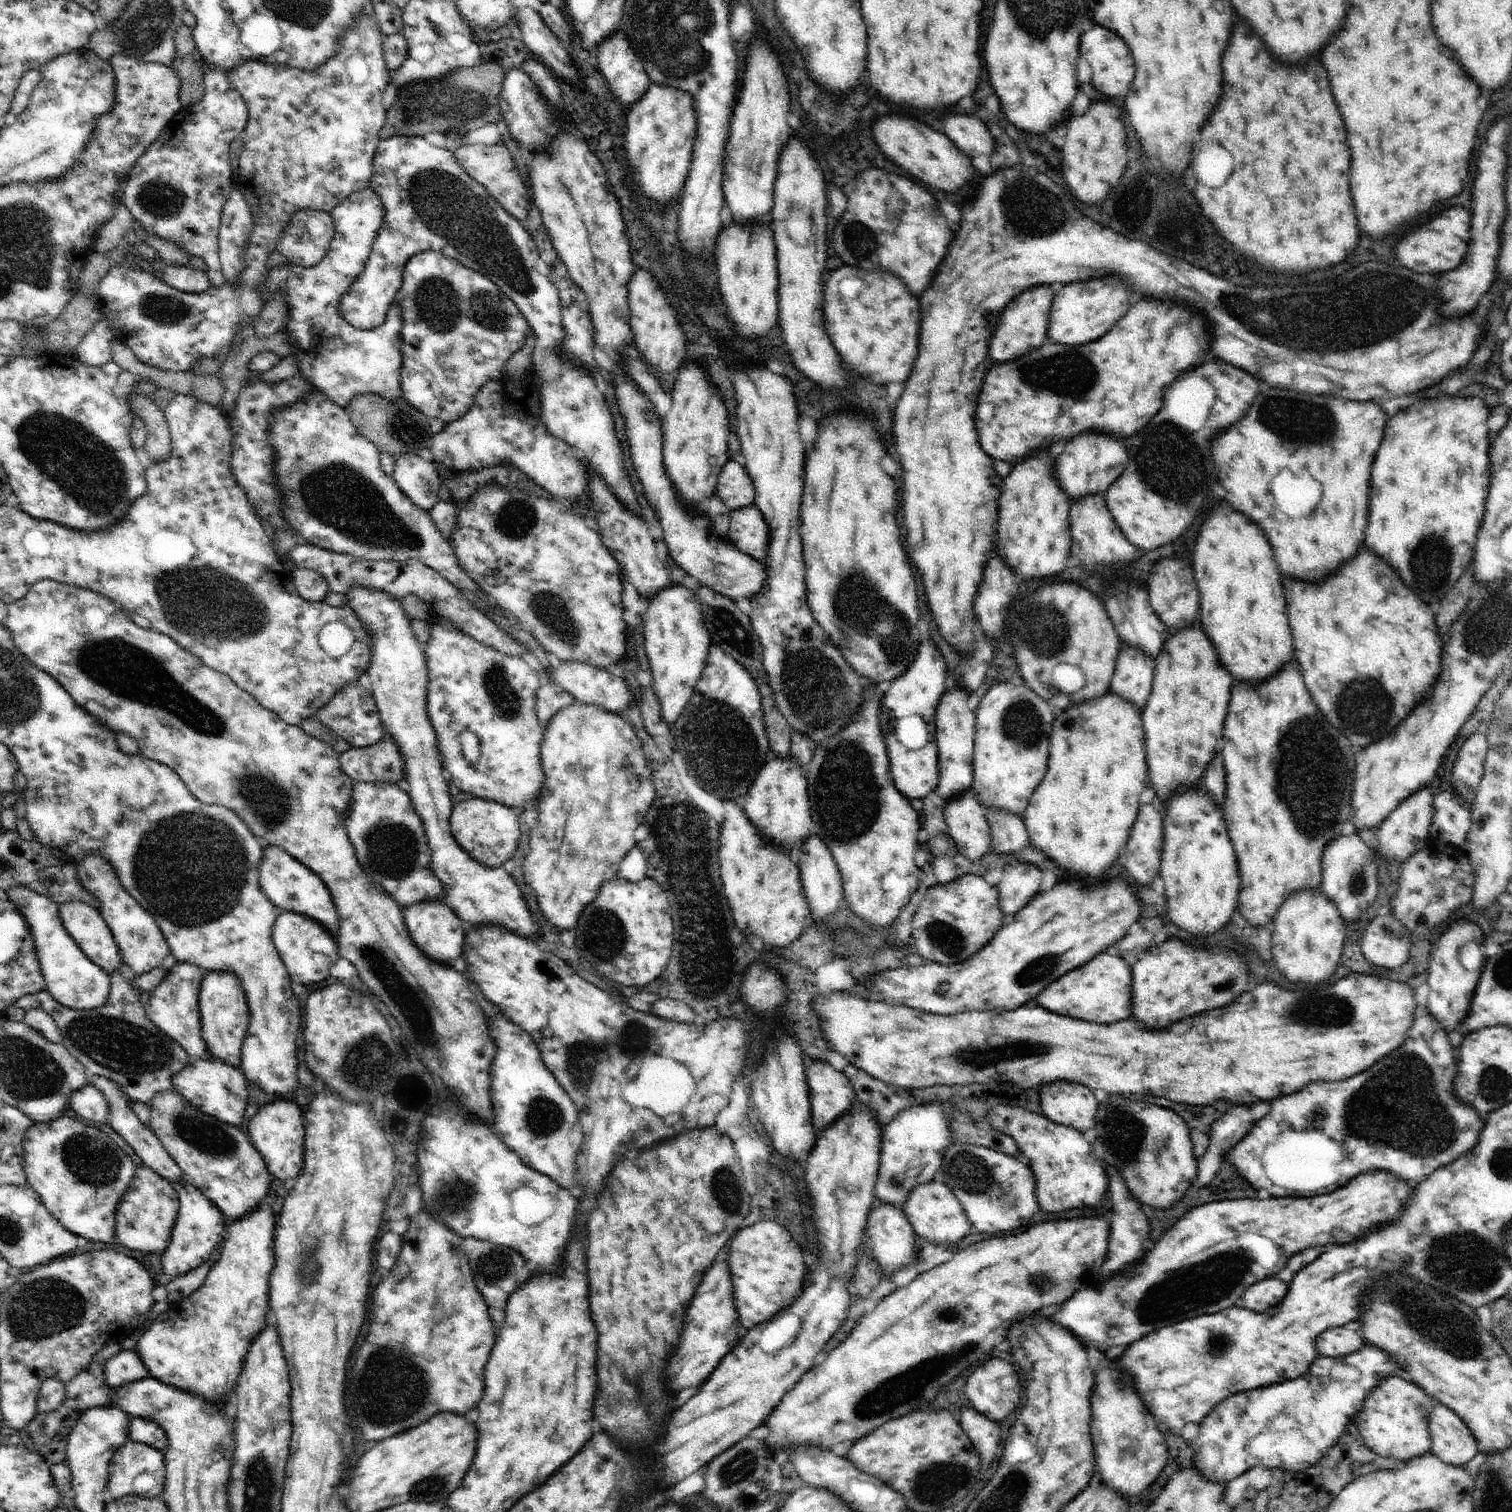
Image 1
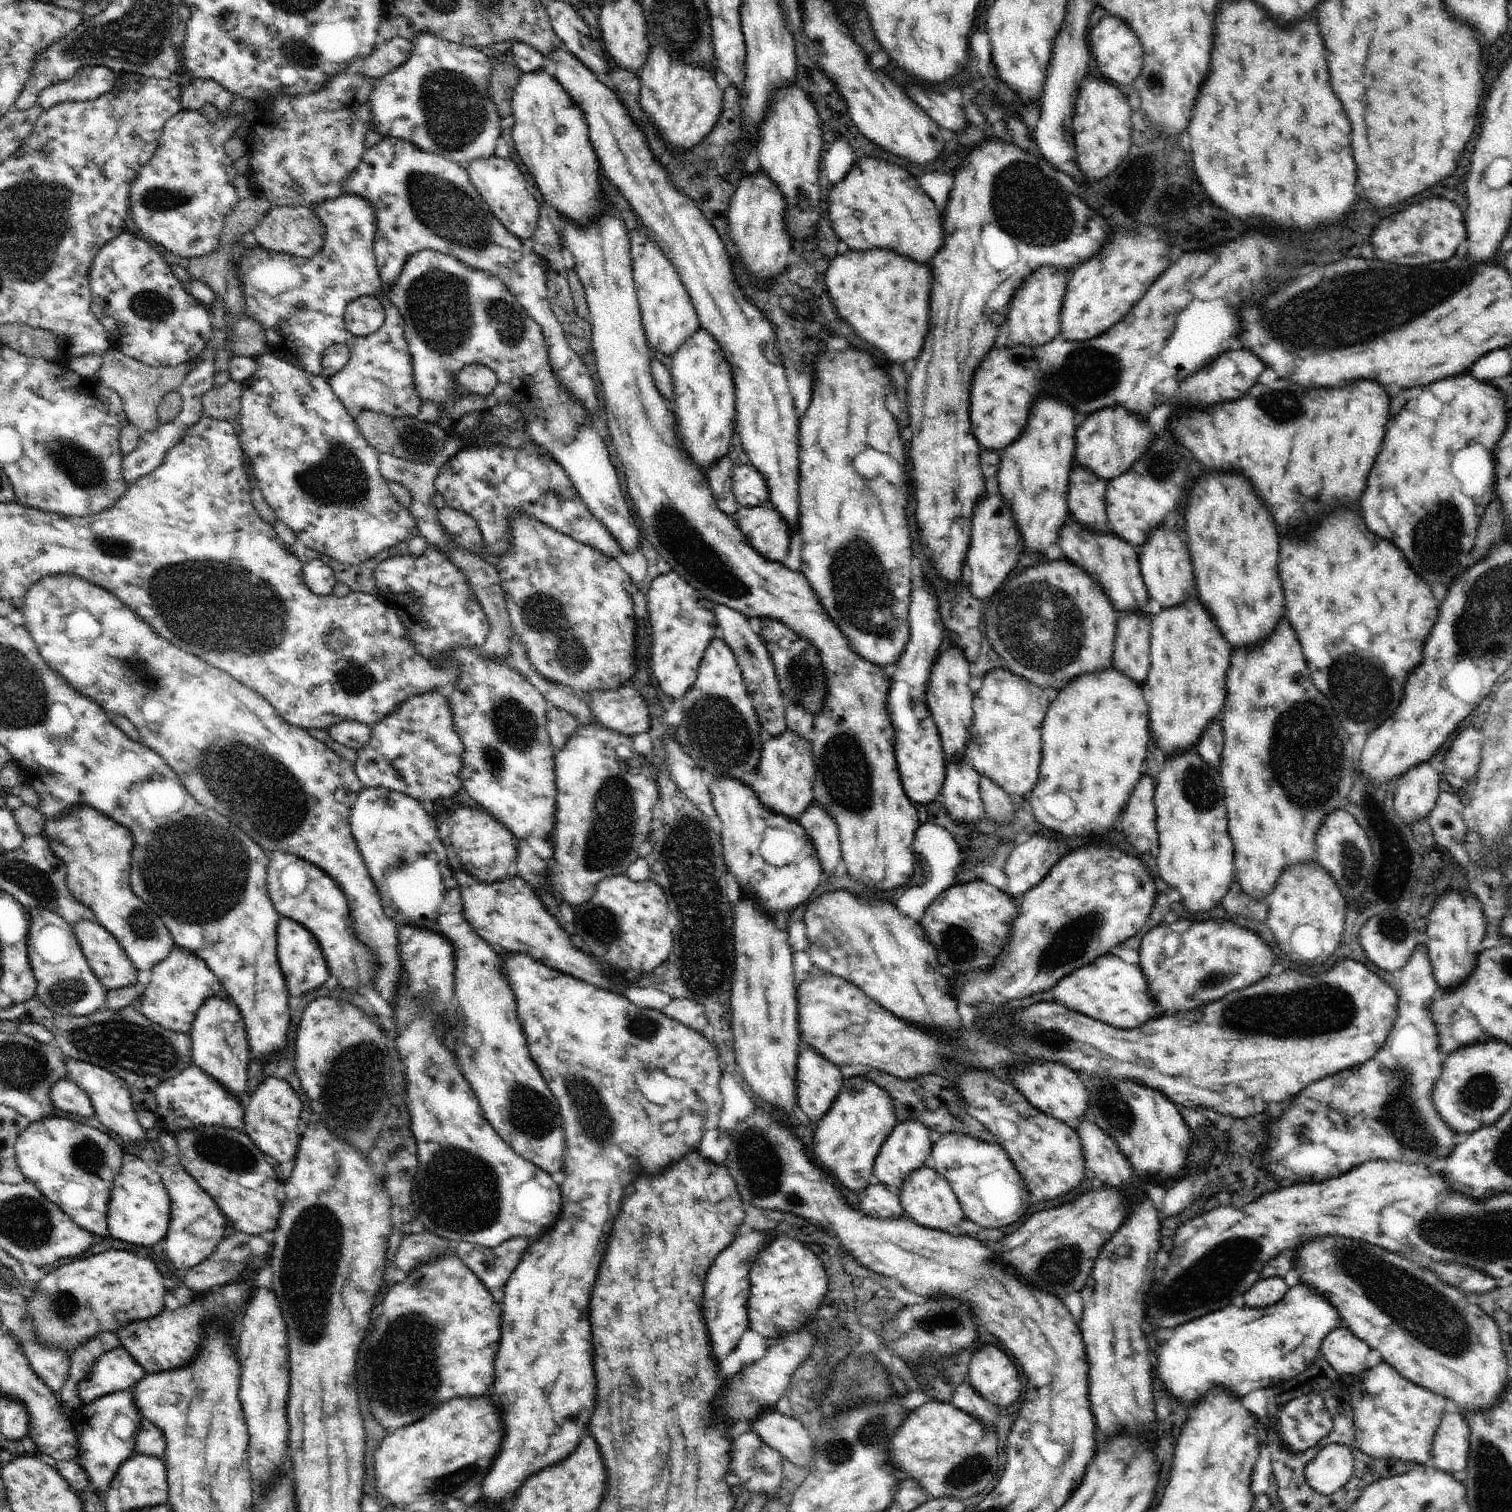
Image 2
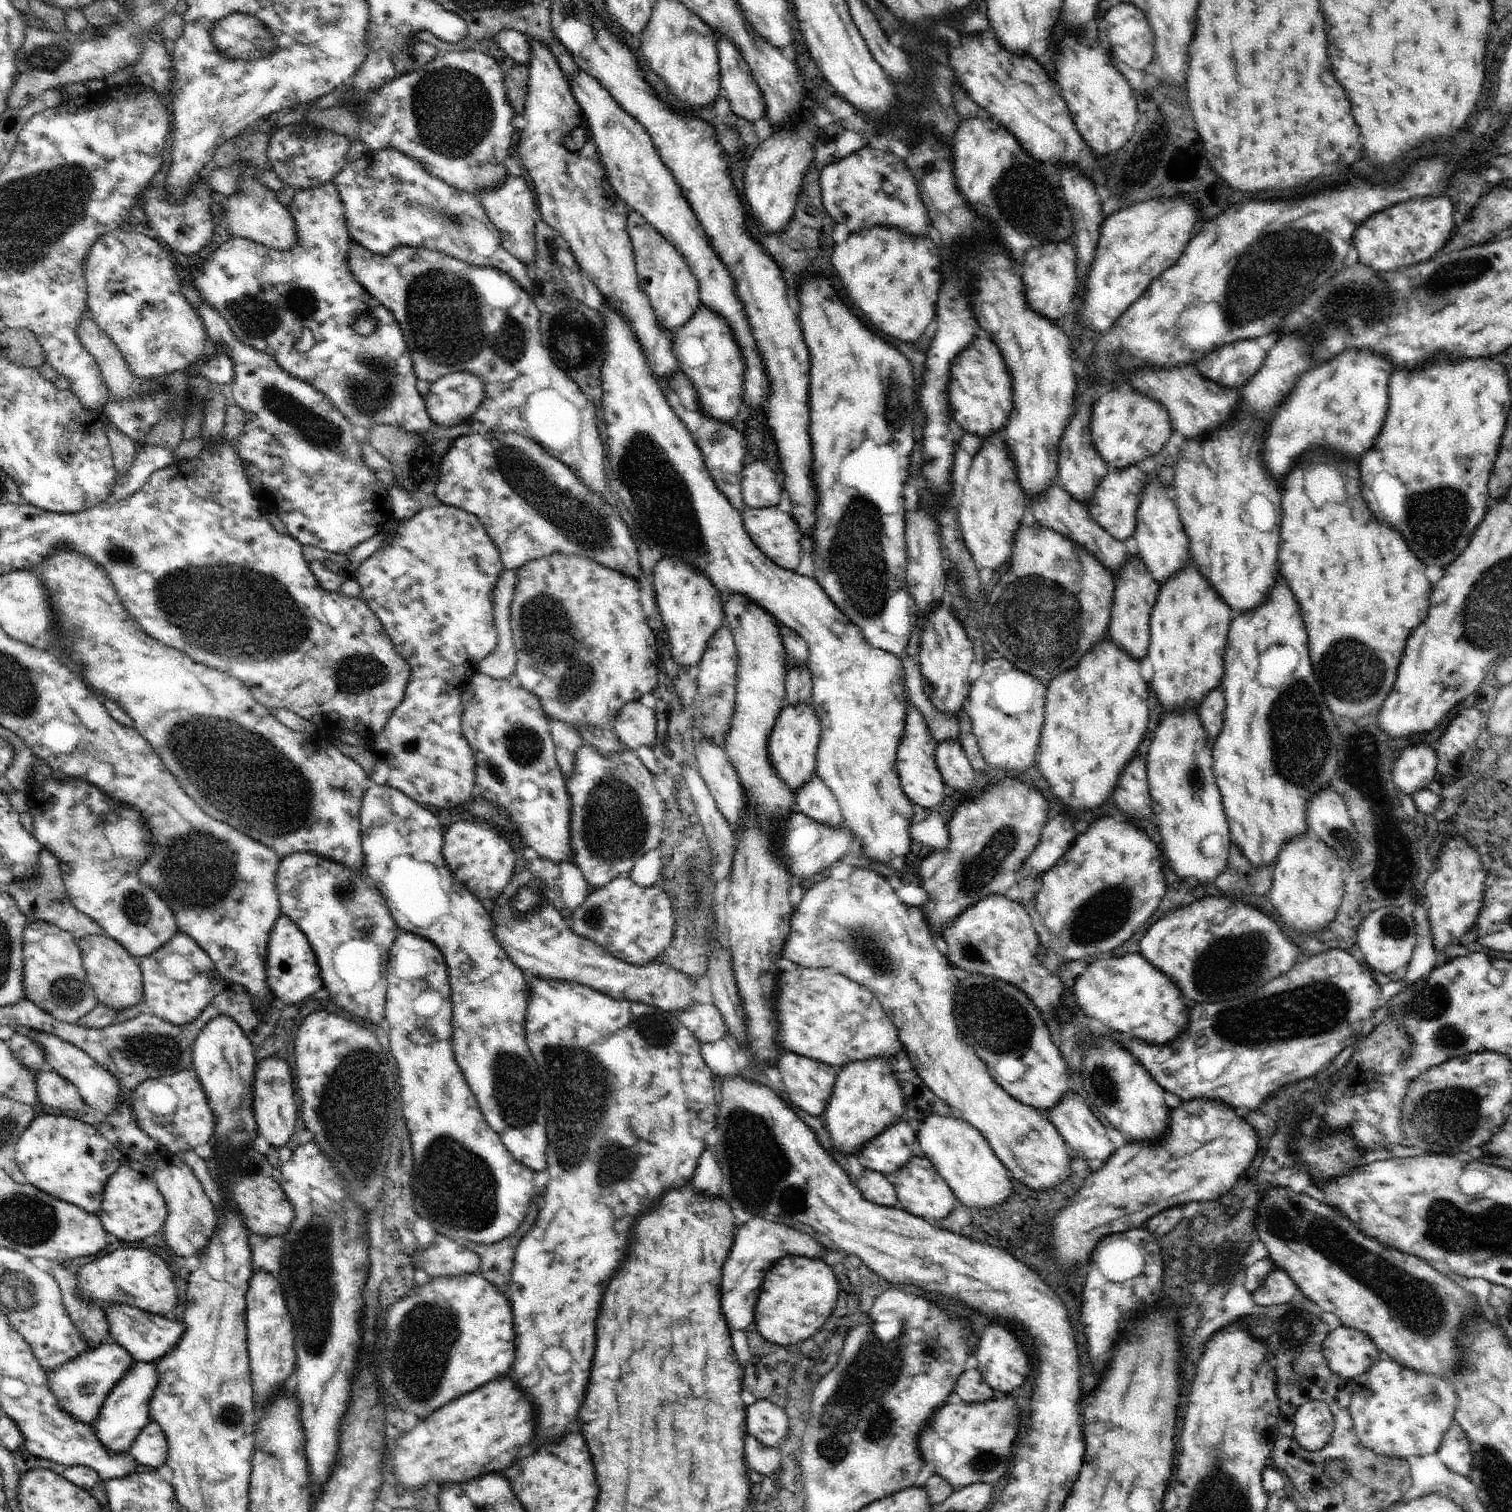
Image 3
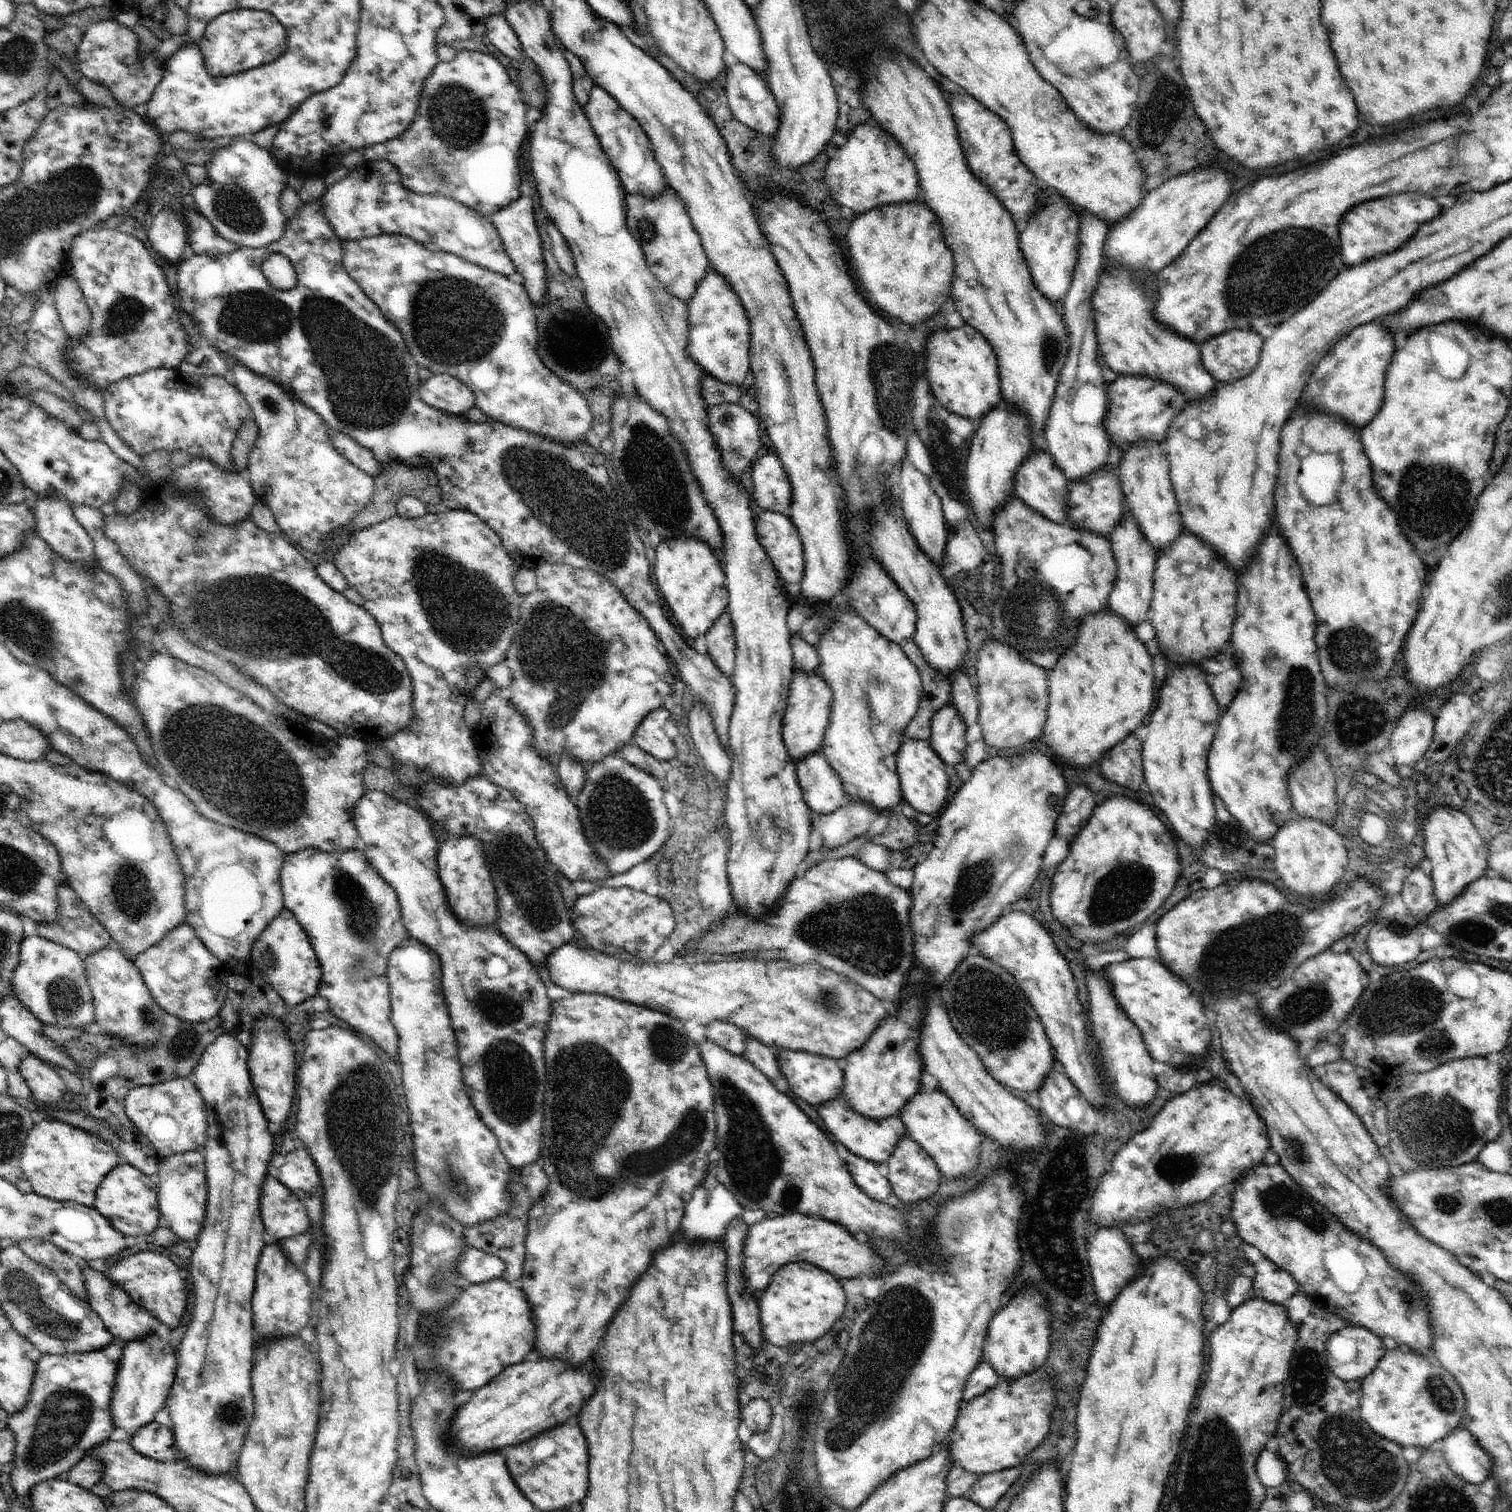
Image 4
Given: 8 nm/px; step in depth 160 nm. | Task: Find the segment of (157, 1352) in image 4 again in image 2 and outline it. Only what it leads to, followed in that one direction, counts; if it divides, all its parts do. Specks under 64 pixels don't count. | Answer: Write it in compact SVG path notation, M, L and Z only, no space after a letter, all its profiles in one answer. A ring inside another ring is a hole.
M132 1385L124 1390L104 1395L89 1405L80 1407L75 1414L73 1425L79 1436L79 1457L76 1461L89 1478L88 1490L97 1491L97 1496L103 1498L118 1469L135 1452L135 1436L138 1434L143 1414L138 1405L135 1405L134 1389L135 1385Z

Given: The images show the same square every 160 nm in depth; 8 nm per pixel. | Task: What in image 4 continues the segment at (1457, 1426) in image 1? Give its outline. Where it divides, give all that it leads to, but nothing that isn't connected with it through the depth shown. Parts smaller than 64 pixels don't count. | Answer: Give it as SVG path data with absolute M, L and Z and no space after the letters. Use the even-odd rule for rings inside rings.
M1468 1429L1455 1430L1444 1440L1442 1450L1449 1467L1465 1481L1478 1485L1491 1476L1491 1454Z

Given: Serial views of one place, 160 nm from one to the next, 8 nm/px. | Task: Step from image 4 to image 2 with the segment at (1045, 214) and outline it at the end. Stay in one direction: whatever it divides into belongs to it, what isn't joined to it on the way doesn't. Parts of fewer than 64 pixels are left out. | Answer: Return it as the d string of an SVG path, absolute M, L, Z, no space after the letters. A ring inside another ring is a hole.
M1041 266L1042 270L1034 270L1016 290L1012 300L1012 310L1008 314L1010 324L1010 340L1015 345L1040 346L1050 343L1054 336L1061 332L1062 303L1066 296L1068 269L1055 266Z

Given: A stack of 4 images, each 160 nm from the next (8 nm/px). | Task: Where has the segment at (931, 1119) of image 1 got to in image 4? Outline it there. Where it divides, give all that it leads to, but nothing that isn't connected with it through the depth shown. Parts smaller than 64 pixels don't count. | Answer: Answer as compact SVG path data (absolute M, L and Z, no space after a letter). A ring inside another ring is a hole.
M842 1092L833 1099L815 1107L820 1118L822 1118L822 1122L824 1122L825 1130L836 1138L836 1142L845 1146L852 1154L874 1161L881 1167L894 1152L897 1142L906 1136L904 1123L898 1115L878 1120L864 1117L863 1114L855 1113L855 1110L851 1109Z

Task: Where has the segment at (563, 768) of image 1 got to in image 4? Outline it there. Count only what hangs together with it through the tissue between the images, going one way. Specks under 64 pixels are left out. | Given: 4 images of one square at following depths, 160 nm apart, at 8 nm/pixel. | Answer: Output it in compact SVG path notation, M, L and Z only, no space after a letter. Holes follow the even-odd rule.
M610 755L588 767L585 783L574 803L578 807L583 829L596 852L607 862L612 876L622 874L633 866L647 861L658 852L668 836L668 808L664 802L663 787L652 775L637 766L631 765L618 755Z

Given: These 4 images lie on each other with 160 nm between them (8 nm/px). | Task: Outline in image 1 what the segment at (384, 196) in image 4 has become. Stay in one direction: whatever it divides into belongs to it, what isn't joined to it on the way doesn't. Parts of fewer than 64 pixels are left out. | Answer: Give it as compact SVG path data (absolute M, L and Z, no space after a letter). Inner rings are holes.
M398 135L383 141L380 141L377 144L377 149L374 153L373 160L373 175L371 176L371 181L369 187L378 194L381 198L382 204L385 206L385 217L383 218L382 226L377 232L376 238L371 246L371 253L368 257L368 260L365 264L365 269L363 273L358 277L358 280L351 286L343 298L341 299L340 305L340 314L342 318L349 324L352 325L355 329L364 329L369 331L379 327L384 324L387 312L391 305L395 302L395 296L401 287L403 281L403 272L406 266L406 263L412 258L415 254L421 253L422 251L438 251L444 253L446 256L453 258L479 272L480 274L486 275L498 288L506 294L508 298L512 299L512 302L520 309L520 312L526 317L528 324L531 326L531 329L534 330L535 334L535 347L533 351L533 370L537 375L537 380L539 381L539 395L541 396L541 410L542 416L541 421L546 425L546 430L553 434L556 438L567 442L571 447L577 448L582 456L588 460L588 464L594 468L595 471L598 471L604 481L607 482L607 485L616 493L619 501L623 502L623 505L634 511L641 518L641 508L636 501L636 496L634 496L634 490L631 488L630 479L626 469L624 468L624 452L622 448L618 445L618 438L614 431L614 422L612 415L608 409L608 405L604 400L604 395L598 389L594 379L590 375L588 369L583 369L582 365L579 365L578 361L563 361L559 357L559 347L563 344L563 339L566 336L565 330L563 328L563 314L562 308L559 303L559 292L557 286L554 286L554 283L545 275L544 270L541 268L541 263L539 262L539 254L534 242L534 239L531 237L528 228L525 228L518 219L515 219L509 212L504 210L504 207L492 196L489 192L482 186L478 181L475 181L459 164L456 160L455 154L448 150L440 147L436 147L434 144L424 140L422 136L404 136Z

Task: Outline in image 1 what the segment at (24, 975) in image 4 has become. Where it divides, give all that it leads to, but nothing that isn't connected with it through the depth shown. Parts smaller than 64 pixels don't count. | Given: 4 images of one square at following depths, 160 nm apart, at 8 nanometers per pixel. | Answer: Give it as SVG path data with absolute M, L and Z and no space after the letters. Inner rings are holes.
M13 887L6 894L28 921L41 966L45 990L62 1006L87 1011L106 1004L111 993L111 976L98 968L67 933L60 916L59 904L28 887Z

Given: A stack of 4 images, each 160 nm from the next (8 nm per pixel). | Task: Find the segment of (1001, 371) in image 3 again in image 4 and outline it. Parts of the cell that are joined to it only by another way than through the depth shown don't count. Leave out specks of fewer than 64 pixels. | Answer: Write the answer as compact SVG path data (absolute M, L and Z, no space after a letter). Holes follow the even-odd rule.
M964 324L960 328L940 328L931 332L926 340L925 371L932 394L946 408L943 412L952 411L966 418L980 418L990 408L1002 402L1000 376L998 376L998 360L992 346L986 338Z

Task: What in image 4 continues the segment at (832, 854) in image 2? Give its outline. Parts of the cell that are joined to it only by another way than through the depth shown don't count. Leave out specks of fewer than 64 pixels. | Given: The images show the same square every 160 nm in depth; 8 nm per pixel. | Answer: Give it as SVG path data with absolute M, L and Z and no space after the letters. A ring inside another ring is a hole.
M818 749L796 762L802 796L811 811L820 815L834 812L849 801L842 778Z

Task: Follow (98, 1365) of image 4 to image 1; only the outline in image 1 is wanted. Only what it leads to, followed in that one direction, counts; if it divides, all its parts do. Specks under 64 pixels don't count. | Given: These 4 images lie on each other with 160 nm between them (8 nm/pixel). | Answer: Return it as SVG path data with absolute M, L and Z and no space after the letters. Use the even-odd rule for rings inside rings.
M122 1349L105 1362L105 1381L110 1389L149 1377L148 1369L134 1349Z

